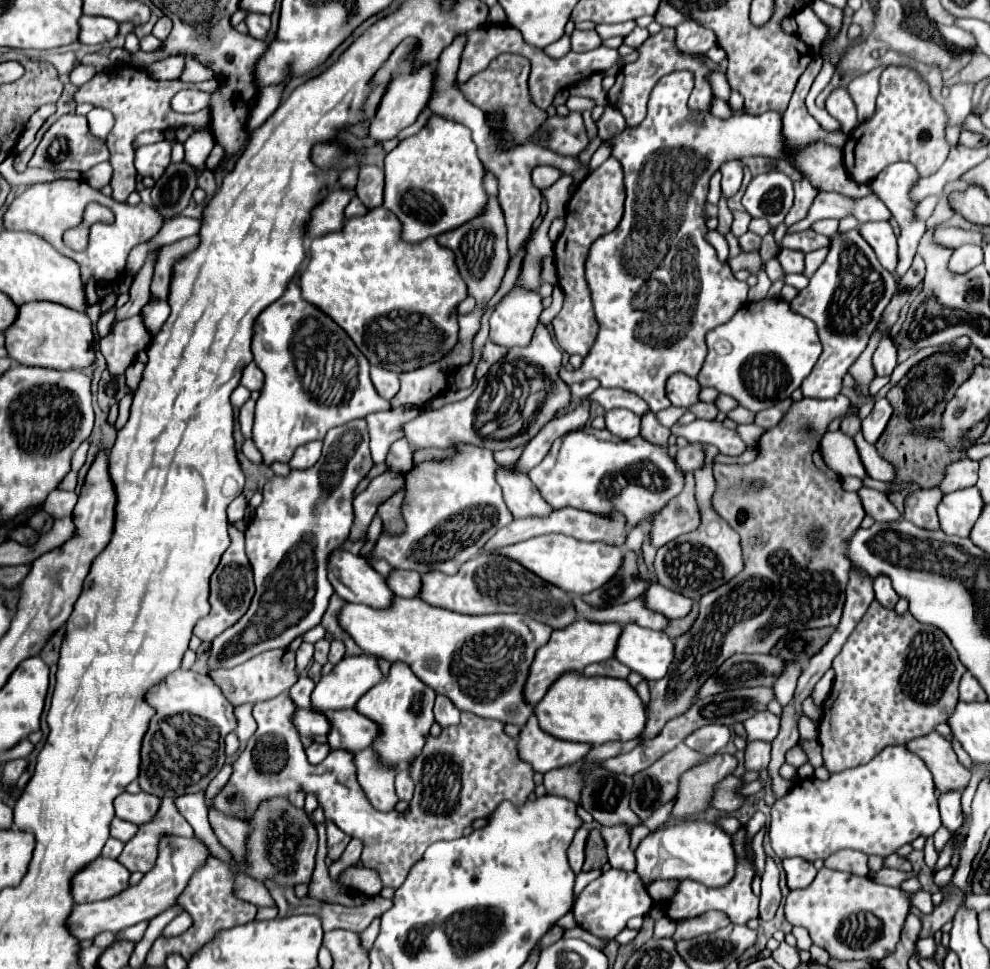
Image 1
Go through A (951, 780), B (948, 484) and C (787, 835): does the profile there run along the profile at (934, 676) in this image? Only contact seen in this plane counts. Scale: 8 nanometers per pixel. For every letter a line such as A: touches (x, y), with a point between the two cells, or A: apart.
A: touches (918, 736)
B: apart
C: touches (870, 760)

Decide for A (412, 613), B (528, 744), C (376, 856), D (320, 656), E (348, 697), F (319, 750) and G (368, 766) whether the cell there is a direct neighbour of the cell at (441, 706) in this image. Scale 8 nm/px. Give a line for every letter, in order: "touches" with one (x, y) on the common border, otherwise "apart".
A: touches (450, 701)
B: apart
C: touches (454, 724)
D: apart
E: apart
F: apart
G: apart

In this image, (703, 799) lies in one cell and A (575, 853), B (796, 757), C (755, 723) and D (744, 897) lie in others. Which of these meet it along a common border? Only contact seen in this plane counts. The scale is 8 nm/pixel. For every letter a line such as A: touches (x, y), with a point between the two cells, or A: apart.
A: apart
B: apart
C: apart
D: apart

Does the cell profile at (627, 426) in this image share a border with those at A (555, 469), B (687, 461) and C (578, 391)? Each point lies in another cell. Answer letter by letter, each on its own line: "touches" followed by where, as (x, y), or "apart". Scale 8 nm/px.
A: touches (619, 437)
B: apart
C: apart

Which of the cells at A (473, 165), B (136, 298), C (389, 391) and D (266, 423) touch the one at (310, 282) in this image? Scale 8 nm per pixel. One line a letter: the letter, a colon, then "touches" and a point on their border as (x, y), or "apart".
A: touches (401, 228)
B: apart
C: touches (385, 368)
D: touches (332, 320)

